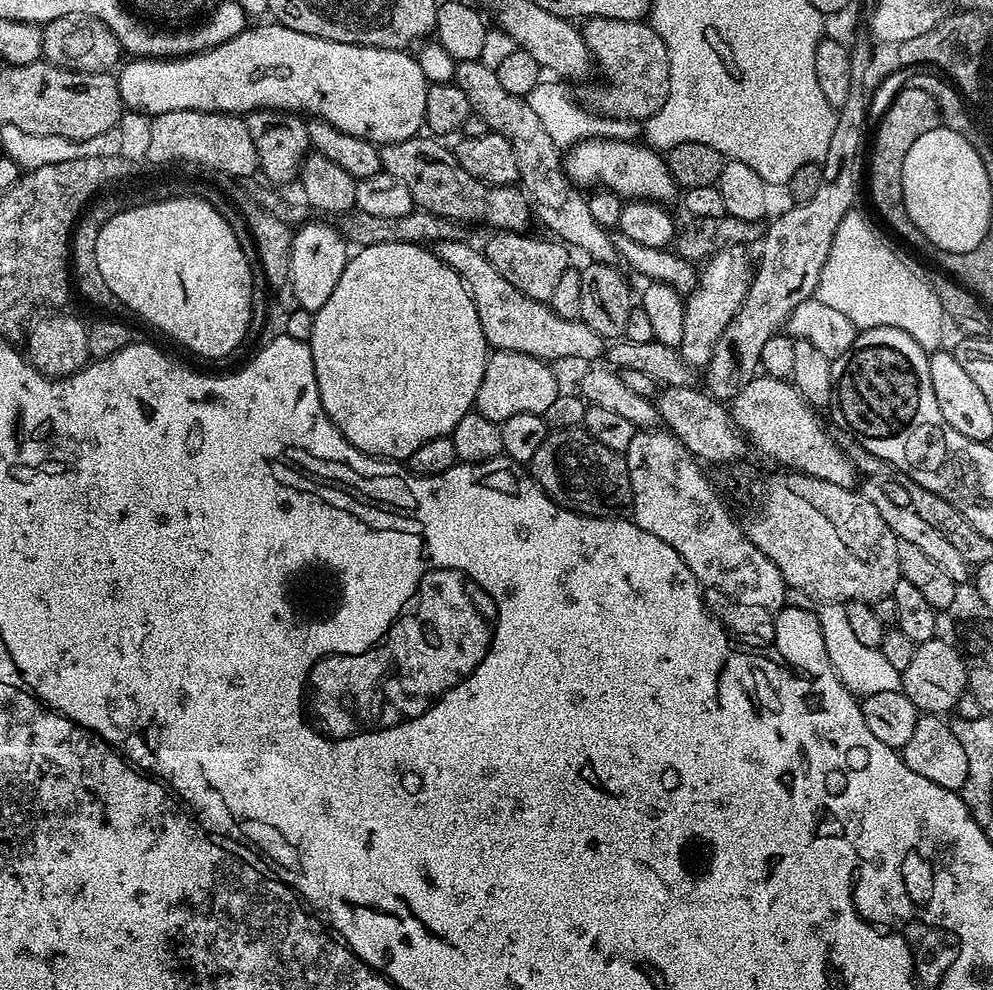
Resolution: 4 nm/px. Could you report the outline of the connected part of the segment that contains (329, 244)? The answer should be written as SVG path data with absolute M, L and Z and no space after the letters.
M312 223L299 225L292 233L289 282L299 307L315 314L319 308L326 306L330 294L334 294L334 286L338 286L338 278L342 278L342 270L350 259L350 245L339 227L323 228Z

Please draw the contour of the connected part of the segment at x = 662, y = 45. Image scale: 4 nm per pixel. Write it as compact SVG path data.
M593 16L583 21L582 31L595 67L605 80L605 84L589 94L587 107L602 117L639 122L645 122L661 110L670 94L670 58L666 42L662 42L651 23Z

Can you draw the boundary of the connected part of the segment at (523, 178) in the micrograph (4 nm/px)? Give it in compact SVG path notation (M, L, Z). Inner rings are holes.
M462 60L456 66L454 81L470 98L473 113L480 116L488 129L502 134L510 146L514 146L514 158L518 158L519 187L526 193L534 216L549 228L555 239L568 245L569 249L581 248L589 261L615 265L618 255L609 229L598 226L590 214L588 196L564 174L562 152L546 134L541 119L530 110L525 97L508 93L498 82L495 67L484 65L480 60Z

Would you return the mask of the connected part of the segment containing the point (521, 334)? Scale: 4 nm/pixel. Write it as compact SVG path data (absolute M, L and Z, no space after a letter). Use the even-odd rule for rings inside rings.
M464 238L459 240L439 240L434 246L434 251L437 258L442 262L446 262L446 266L453 268L467 286L474 306L478 310L482 334L486 338L489 349L501 352L521 352L549 362L569 357L584 358L596 362L599 361L597 360L599 356L601 359L605 355L606 341L603 336L594 334L594 330L590 330L590 326L586 326L583 320L562 318L558 314L554 314L545 301L530 298L526 294L522 294L522 290L510 286L510 282L506 282L506 278L502 278L502 274L498 274L498 270L494 270L494 266L490 266L490 262L484 257L483 251L477 245L475 248L474 245L467 244L466 240Z

